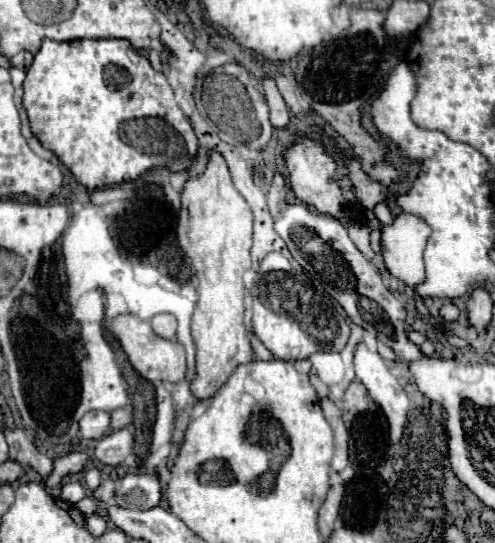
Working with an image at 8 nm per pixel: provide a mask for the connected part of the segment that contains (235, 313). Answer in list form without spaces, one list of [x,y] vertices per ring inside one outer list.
[[[218,152],[210,154],[210,162],[206,172],[196,178],[188,180],[182,192],[182,210],[178,220],[178,244],[186,256],[192,260],[192,268],[198,276],[198,308],[194,310],[192,318],[192,336],[196,346],[196,378],[190,384],[194,398],[206,400],[212,398],[220,386],[228,380],[236,366],[248,364],[254,360],[254,350],[248,340],[244,328],[244,282],[242,274],[250,268],[250,246],[252,246],[252,212],[246,200],[236,192],[230,180],[228,166]]]

